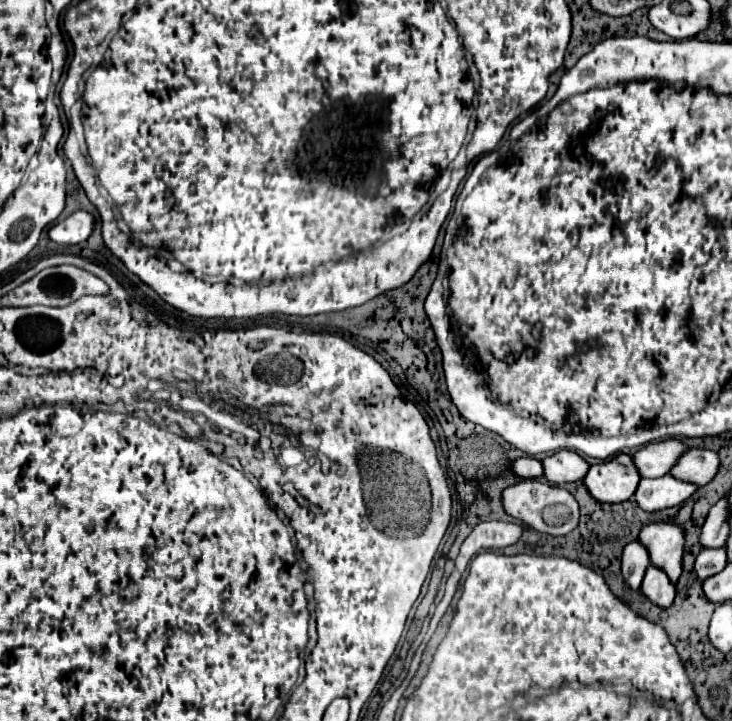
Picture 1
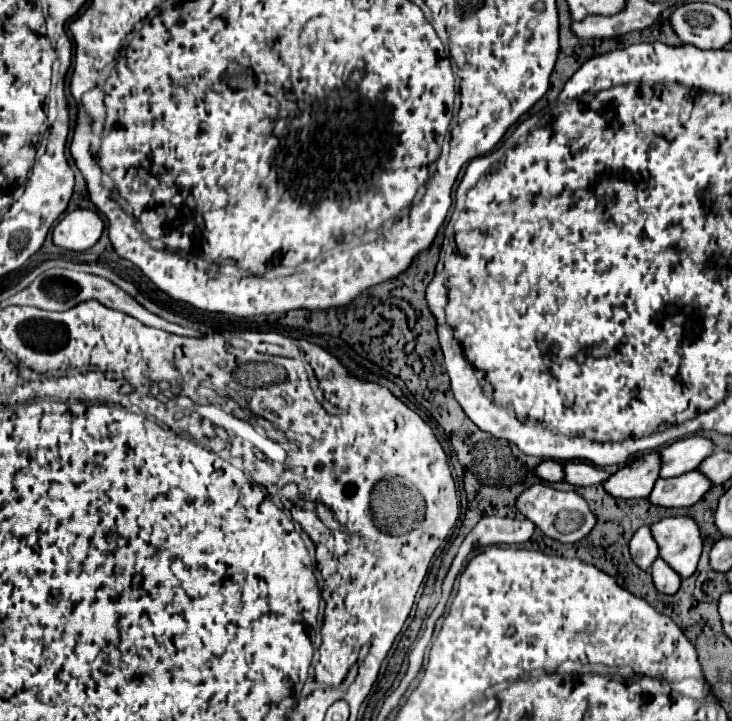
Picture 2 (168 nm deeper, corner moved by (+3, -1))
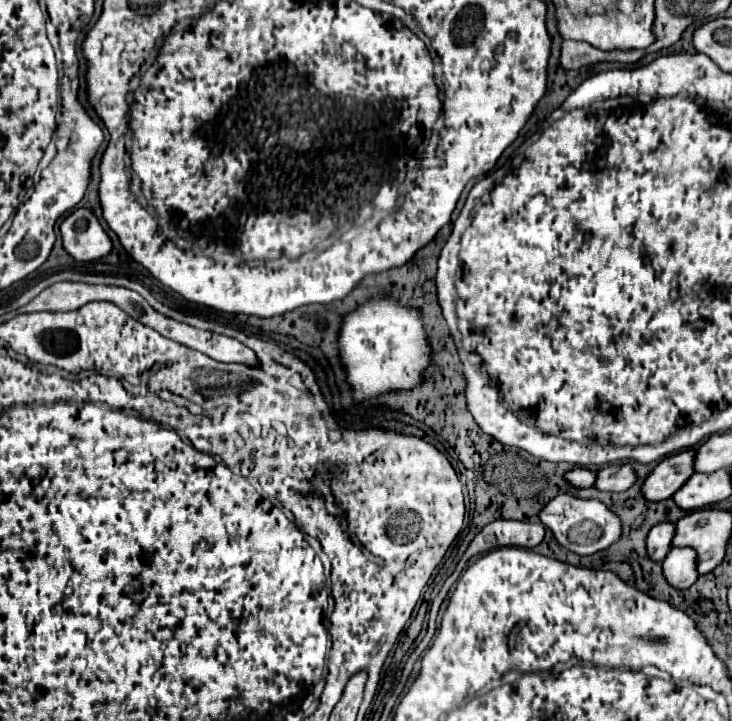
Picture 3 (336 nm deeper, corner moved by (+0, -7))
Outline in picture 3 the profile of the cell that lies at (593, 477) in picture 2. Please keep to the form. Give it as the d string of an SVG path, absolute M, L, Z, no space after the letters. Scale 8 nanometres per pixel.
M610 464L598 468L596 472L598 472L598 482L594 482L594 488L606 492L624 492L636 480L634 468L628 464Z

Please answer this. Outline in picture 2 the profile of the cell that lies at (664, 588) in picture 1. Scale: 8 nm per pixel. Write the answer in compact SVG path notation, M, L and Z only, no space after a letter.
M657 558L655 564L651 566L651 570L653 570L651 572L653 574L653 584L655 584L655 588L659 592L663 592L663 594L675 594L679 590L681 578L679 578L679 574L669 564L665 564L663 558Z

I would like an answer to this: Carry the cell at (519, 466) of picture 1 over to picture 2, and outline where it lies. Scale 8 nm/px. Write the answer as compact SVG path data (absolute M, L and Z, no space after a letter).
M541 462L535 470L535 474L547 482L561 482L565 478L565 470L563 470L563 464L561 462Z

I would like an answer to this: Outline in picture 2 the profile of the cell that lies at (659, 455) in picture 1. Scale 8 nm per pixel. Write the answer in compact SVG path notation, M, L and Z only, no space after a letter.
M689 436L665 446L659 454L663 456L661 478L681 476L683 472L699 468L699 464L715 452L715 444L703 436Z

